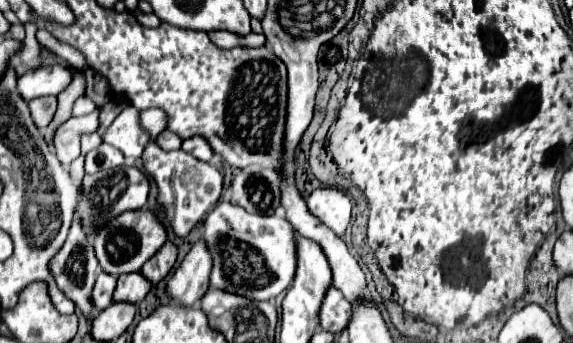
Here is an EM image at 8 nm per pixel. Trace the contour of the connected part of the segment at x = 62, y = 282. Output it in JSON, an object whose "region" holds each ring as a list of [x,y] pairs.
{"region":[[[78,217],[74,219],[74,223],[70,227],[70,233],[68,233],[68,239],[66,239],[64,247],[50,261],[50,273],[54,275],[60,291],[76,305],[76,309],[80,309],[82,317],[90,323],[92,321],[92,313],[94,313],[94,305],[92,305],[92,285],[96,281],[96,275],[98,275],[98,261],[94,257],[92,241],[88,239],[88,235],[86,235],[86,231],[82,227],[82,221]]]}

